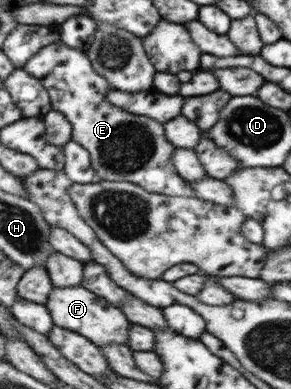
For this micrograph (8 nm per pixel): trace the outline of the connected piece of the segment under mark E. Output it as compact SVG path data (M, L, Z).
M58 40L41 48L23 68L26 73L40 80L42 87L46 87L50 96L51 110L62 113L68 119L72 128L71 140L88 151L93 169L102 181L130 181L151 193L197 197L188 181L184 180L173 167L171 157L175 147L166 139L163 124L110 105L106 101L106 94L113 90L112 86L94 71L86 51L70 48L64 41Z

